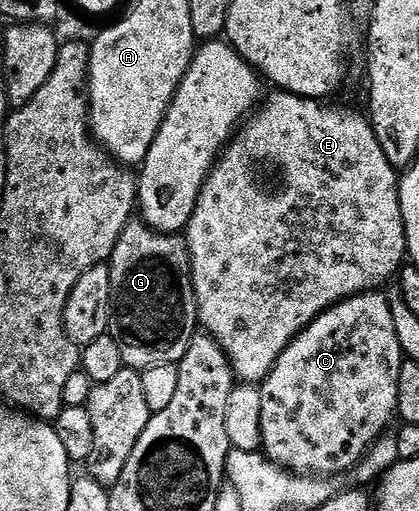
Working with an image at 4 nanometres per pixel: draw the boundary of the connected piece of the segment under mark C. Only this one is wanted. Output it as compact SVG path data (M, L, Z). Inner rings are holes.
M369 290L366 294L356 294L350 298L344 298L342 302L335 303L330 310L324 310L320 316L275 360L275 364L270 368L269 375L264 382L260 383L261 400L263 410L259 412L261 421L261 447L264 455L273 462L274 466L281 466L282 469L292 471L298 476L333 476L329 474L341 474L344 470L349 470L369 449L373 446L373 441L384 432L389 426L389 421L394 421L397 413L397 397L399 396L399 368L403 361L399 336L395 336L395 320L391 316L388 297L377 290Z

